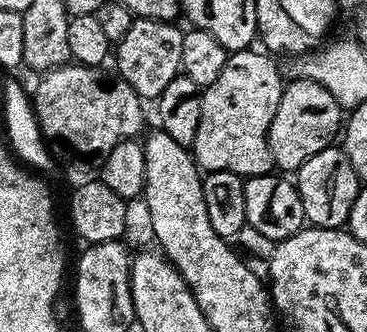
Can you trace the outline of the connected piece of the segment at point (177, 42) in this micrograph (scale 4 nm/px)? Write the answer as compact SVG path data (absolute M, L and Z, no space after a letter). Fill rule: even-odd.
M137 17L132 26L128 26L128 34L116 41L116 47L112 52L112 64L118 67L117 75L143 101L154 102L172 82L172 78L180 75L182 63L180 62L180 46L184 46L182 37L183 29L177 28L177 23L168 20L153 20L152 18Z

